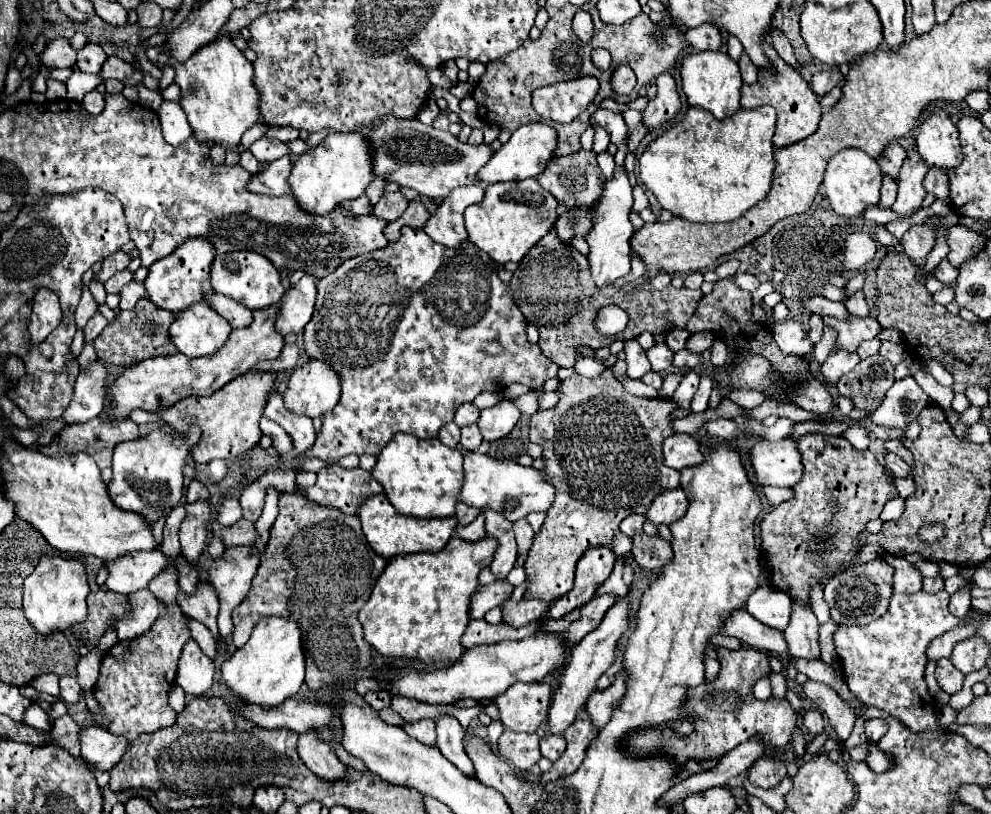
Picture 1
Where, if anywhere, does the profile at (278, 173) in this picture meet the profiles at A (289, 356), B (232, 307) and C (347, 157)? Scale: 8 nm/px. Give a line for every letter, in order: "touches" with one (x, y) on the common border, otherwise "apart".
A: apart
B: apart
C: touches (288, 176)

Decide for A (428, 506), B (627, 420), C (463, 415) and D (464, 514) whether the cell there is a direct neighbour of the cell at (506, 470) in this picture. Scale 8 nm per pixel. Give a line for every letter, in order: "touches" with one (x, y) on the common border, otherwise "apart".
A: touches (464, 474)
B: touches (551, 486)
C: apart
D: touches (470, 505)

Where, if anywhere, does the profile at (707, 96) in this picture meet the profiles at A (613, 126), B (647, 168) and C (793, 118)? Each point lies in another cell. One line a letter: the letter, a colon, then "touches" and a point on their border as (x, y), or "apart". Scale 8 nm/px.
A: apart
B: touches (715, 115)
C: touches (740, 95)

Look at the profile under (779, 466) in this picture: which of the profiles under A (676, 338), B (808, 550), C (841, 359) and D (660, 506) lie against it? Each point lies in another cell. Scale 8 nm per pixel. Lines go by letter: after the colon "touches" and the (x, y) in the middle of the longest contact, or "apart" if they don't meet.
A: apart
B: touches (801, 462)
C: apart
D: apart

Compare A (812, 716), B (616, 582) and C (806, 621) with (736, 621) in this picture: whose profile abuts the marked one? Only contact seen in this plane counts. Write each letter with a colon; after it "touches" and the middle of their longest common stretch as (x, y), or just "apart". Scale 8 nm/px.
A: apart
B: apart
C: touches (786, 642)

